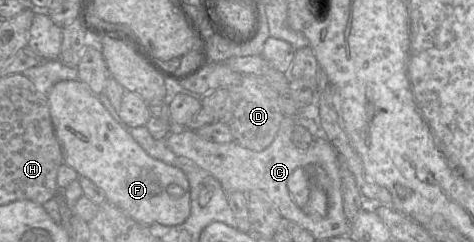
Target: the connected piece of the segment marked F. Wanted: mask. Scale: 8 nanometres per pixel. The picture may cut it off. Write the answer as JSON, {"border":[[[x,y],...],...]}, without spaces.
{"border":[[[79,80],[60,81],[50,89],[47,98],[51,121],[62,147],[65,165],[76,170],[80,177],[93,181],[104,191],[108,202],[142,225],[177,226],[187,220],[191,212],[191,196],[186,175],[181,169],[148,155],[85,83]]]}

